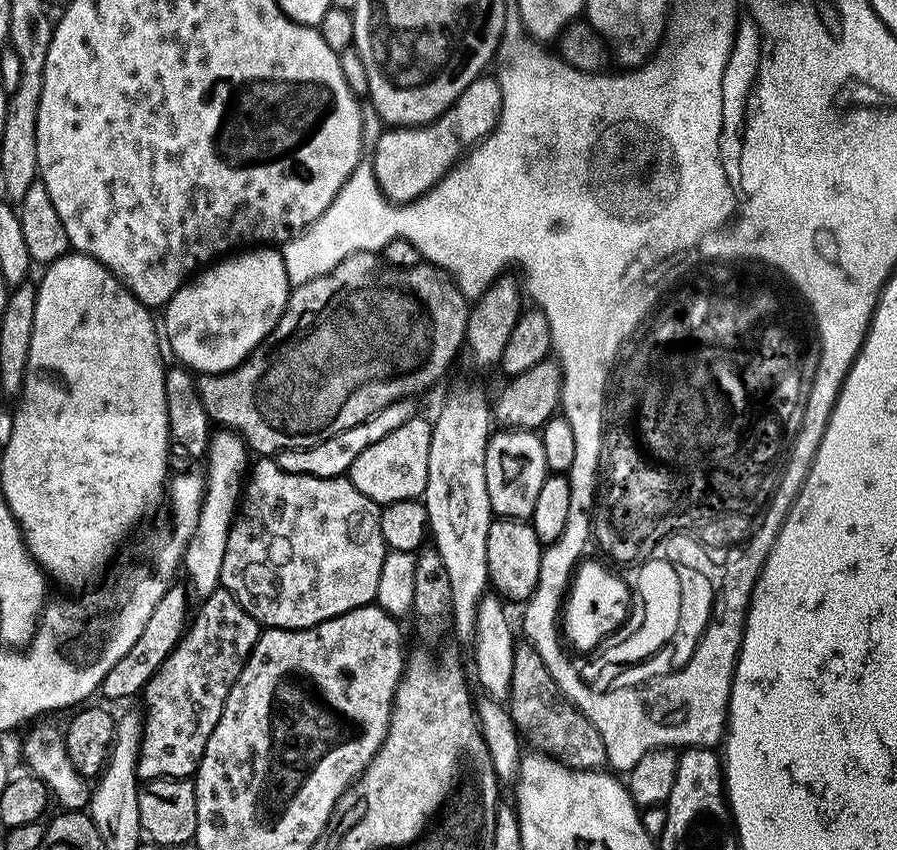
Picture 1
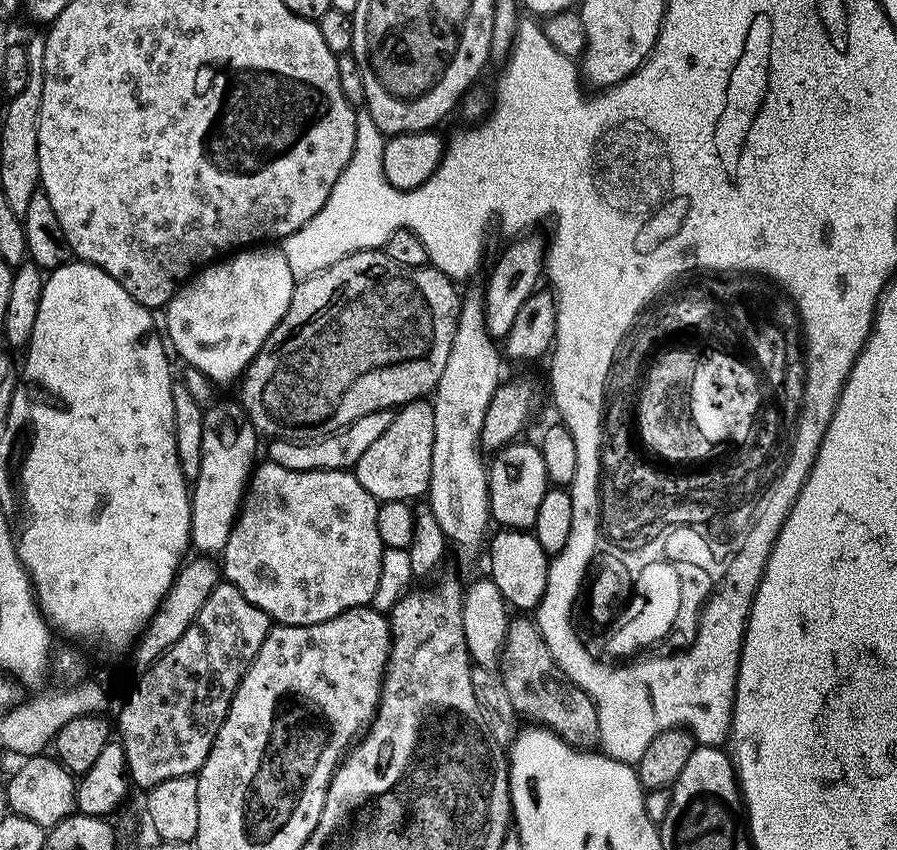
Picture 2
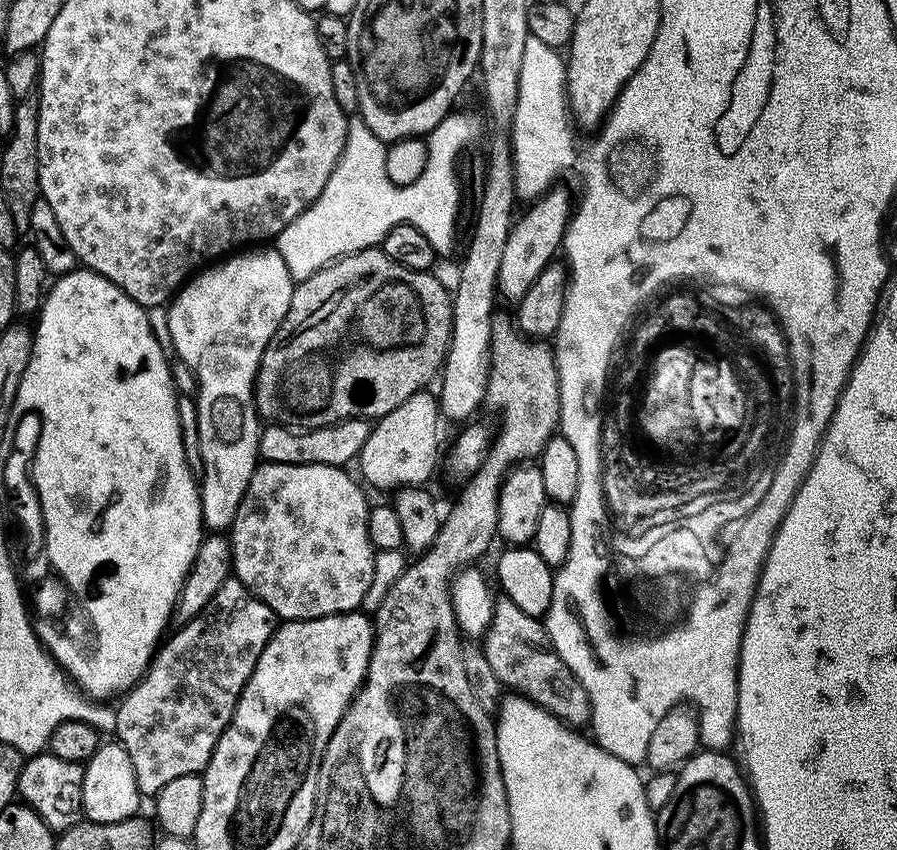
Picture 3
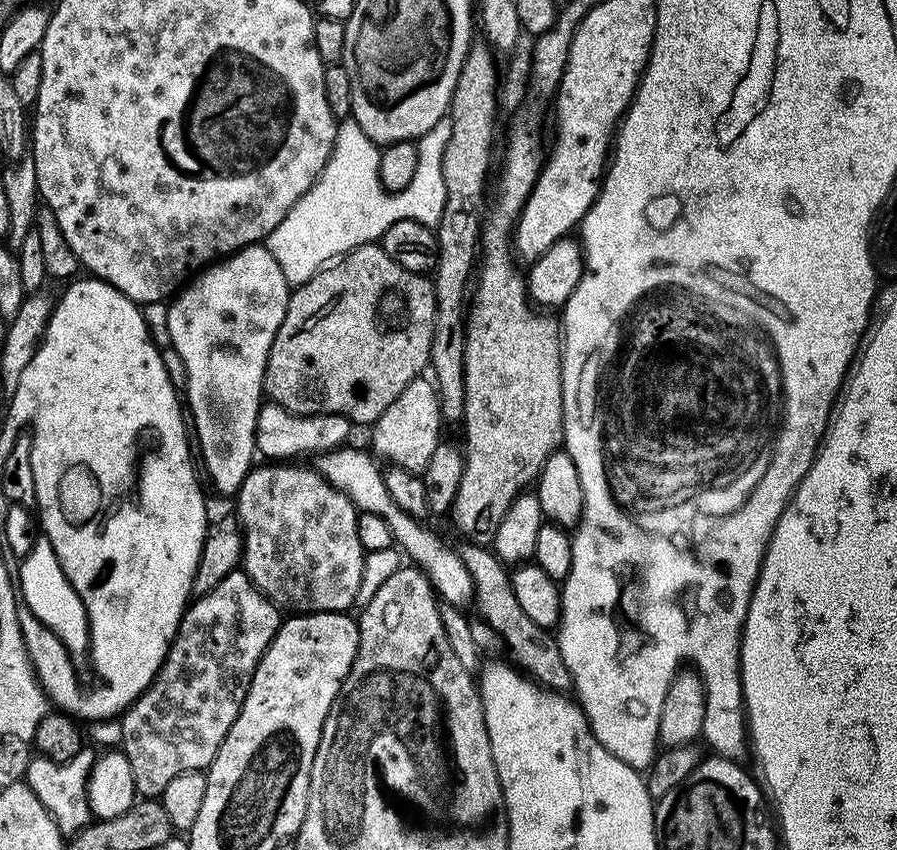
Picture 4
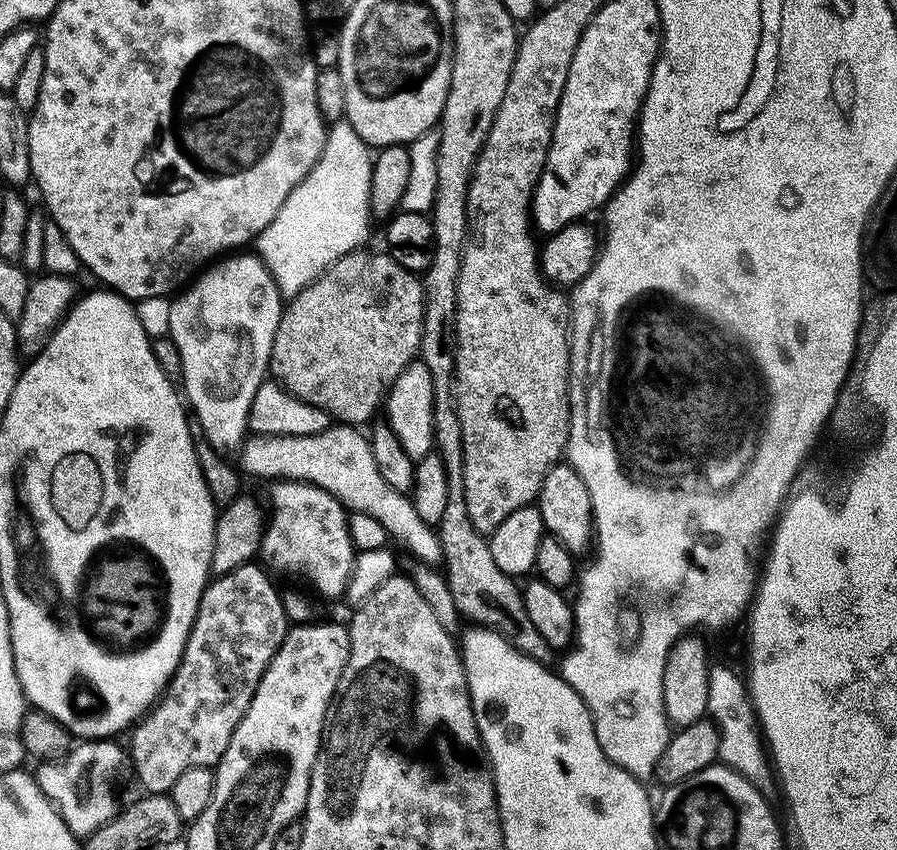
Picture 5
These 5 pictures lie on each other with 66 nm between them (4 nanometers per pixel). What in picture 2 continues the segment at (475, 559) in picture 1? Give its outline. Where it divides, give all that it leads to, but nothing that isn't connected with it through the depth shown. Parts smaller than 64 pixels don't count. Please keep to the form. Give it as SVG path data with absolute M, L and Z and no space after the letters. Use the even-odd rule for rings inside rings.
M479 291L465 295L460 302L454 346L450 346L446 370L442 370L442 378L438 378L430 400L434 410L434 458L426 493L428 507L434 518L438 518L438 526L442 526L451 551L456 551L460 560L472 560L479 552L481 555L489 535L488 470L480 447L480 434L491 396L502 383L500 360L501 349L486 330L483 295Z

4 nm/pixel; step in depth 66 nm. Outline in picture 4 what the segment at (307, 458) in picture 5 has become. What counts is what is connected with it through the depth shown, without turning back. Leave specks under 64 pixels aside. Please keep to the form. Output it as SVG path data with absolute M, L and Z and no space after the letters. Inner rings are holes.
M341 446L332 449L331 452L323 453L319 457L318 471L320 475L325 476L338 491L347 494L352 499L352 504L360 512L378 514L382 518L386 518L386 526L390 526L392 539L398 545L399 551L407 559L409 556L424 571L421 573L432 583L437 597L443 603L452 604L459 609L463 609L464 604L471 605L474 600L472 579L470 570L466 570L466 566L462 566L459 551L452 549L451 552L440 541L439 534L431 532L427 528L427 523L415 520L413 516L406 514L406 510L402 510L402 506L398 506L398 502L394 502L394 498L390 498L390 490L386 490L384 472L376 466L377 461L365 449L364 453L362 449L352 447Z

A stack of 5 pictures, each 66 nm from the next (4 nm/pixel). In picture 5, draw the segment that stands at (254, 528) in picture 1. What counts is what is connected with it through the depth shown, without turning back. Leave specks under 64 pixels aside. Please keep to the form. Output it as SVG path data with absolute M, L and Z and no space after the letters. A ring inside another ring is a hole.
M277 480L269 488L272 489L268 492L268 508L272 513L267 513L266 516L260 538L259 559L273 573L281 572L284 576L297 576L298 579L305 580L318 595L325 596L328 600L336 600L339 596L341 599L347 593L357 554L350 538L348 512L344 505L338 502L338 498L334 498L334 494L326 494L326 490L301 480Z

